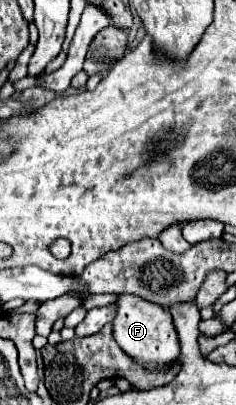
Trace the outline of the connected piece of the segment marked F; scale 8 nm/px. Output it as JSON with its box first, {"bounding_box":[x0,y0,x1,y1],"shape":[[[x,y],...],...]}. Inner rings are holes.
{"bounding_box":[113,295,179,369],"shape":[[[117,295],[115,307],[117,307],[117,315],[113,321],[115,341],[119,343],[121,349],[125,349],[125,353],[129,353],[137,361],[141,361],[139,365],[143,365],[147,369],[165,367],[179,357],[179,341],[177,341],[173,317],[167,309],[163,309],[155,303],[143,301],[135,295]]]}

